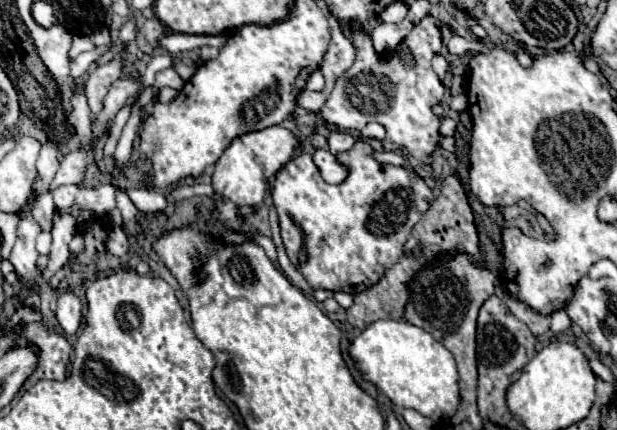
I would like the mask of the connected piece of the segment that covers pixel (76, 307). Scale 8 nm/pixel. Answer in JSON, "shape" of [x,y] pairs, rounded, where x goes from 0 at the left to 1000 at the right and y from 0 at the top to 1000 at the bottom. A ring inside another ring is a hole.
{"shape":[[[104,674],[94,684],[94,698],[91,698],[91,740],[97,749],[97,758],[104,763],[107,777],[120,777],[130,758],[130,693],[117,679],[117,674]]]}

